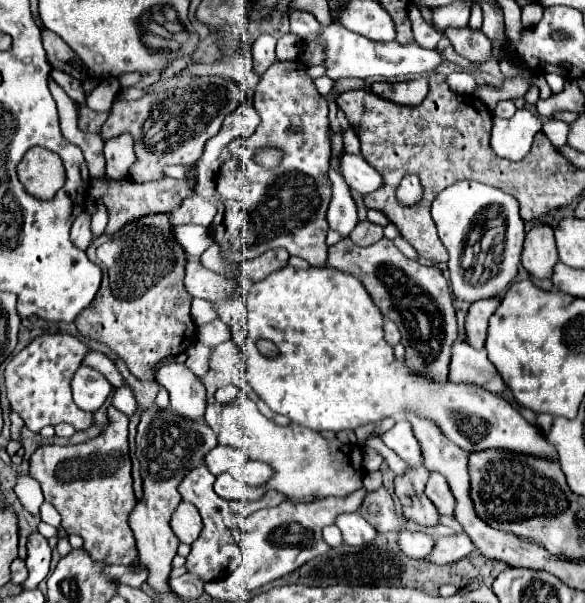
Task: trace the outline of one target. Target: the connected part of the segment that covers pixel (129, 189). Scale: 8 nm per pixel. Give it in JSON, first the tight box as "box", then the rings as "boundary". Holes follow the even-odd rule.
{"box":[90,178,194,234],"boundary":[[[160,178],[152,182],[128,182],[128,180],[108,180],[108,182],[92,182],[90,194],[96,200],[104,200],[110,212],[110,220],[106,226],[108,234],[118,232],[128,220],[154,214],[154,212],[172,212],[184,198],[194,192],[192,180],[176,180],[176,178]],[[164,202],[164,204],[162,204]]]}

